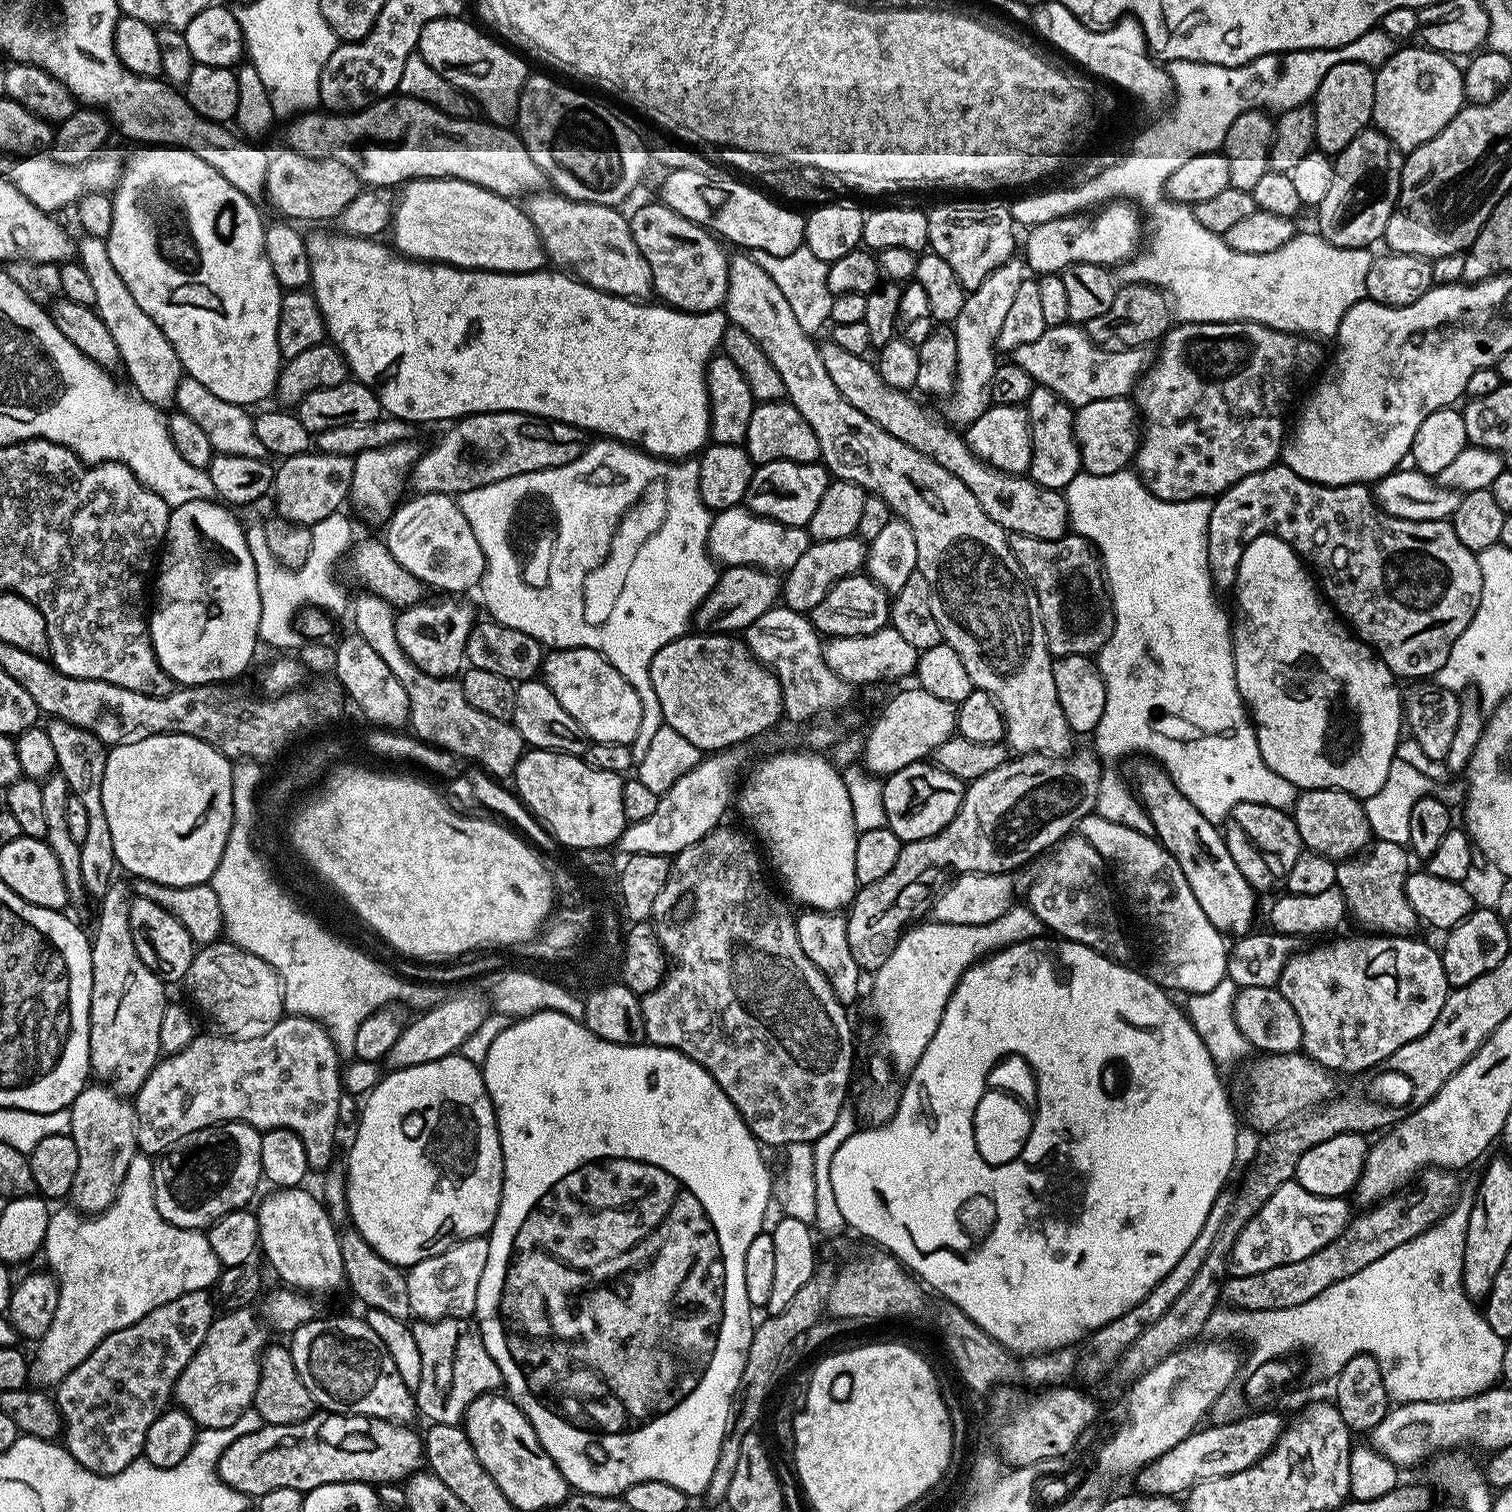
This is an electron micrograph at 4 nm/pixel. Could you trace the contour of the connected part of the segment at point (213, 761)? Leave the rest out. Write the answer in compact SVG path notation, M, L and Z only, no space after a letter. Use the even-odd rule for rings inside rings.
M154 734L131 740L125 744L113 744L108 748L106 774L102 774L102 810L106 810L106 823L110 826L110 839L114 841L116 863L129 872L129 877L138 880L158 882L162 886L198 886L207 884L212 879L218 862L222 860L222 850L226 850L226 838L234 818L234 790L232 789L232 765L229 757L223 756L218 749L186 734Z

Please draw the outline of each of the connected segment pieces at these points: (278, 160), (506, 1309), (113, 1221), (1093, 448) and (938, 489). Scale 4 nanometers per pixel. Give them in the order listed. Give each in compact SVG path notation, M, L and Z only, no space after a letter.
M281 146L268 157L264 196L280 211L277 213L289 221L333 221L361 190L360 180L346 166L342 166L342 162L312 160L286 146Z
M536 1012L533 1016L521 1016L513 1019L509 1028L504 1028L488 1044L488 1053L482 1059L482 1071L486 1090L490 1094L490 1102L496 1111L496 1125L502 1142L504 1155L504 1185L502 1186L502 1202L498 1206L496 1221L488 1236L490 1258L486 1258L486 1270L482 1270L482 1282L478 1282L478 1302L474 1313L475 1323L490 1358L498 1366L504 1379L503 1387L507 1395L516 1403L518 1410L526 1414L530 1426L534 1426L534 1434L538 1434L538 1442L542 1442L542 1450L550 1454L554 1466L566 1478L569 1489L585 1496L614 1496L619 1497L630 1486L638 1482L653 1480L667 1482L677 1490L686 1486L685 1494L690 1498L707 1493L710 1474L714 1474L714 1466L718 1466L718 1450L722 1446L723 1434L726 1431L726 1416L730 1411L732 1396L738 1390L739 1380L742 1378L743 1366L746 1364L747 1351L750 1350L752 1332L754 1329L754 1309L750 1298L746 1298L746 1249L750 1242L765 1227L764 1215L768 1212L768 1200L773 1199L774 1176L768 1173L768 1164L764 1161L762 1145L756 1139L734 1106L730 1098L710 1078L710 1074L698 1062L694 1062L677 1048L660 1048L657 1044L641 1042L639 1044L615 1044L606 1042L590 1031L583 1022L570 1018L566 1014L557 1012Z
M137 1154L130 1162L130 1170L126 1170L126 1178L122 1178L122 1186L118 1190L114 1202L104 1212L85 1214L76 1211L71 1206L65 1206L65 1208L55 1209L51 1213L42 1251L47 1260L47 1267L52 1275L56 1277L60 1293L58 1294L58 1310L54 1310L54 1322L50 1322L50 1330L46 1330L46 1334L35 1345L36 1357L33 1355L30 1360L30 1380L33 1385L48 1386L44 1384L49 1384L49 1386L55 1386L60 1384L62 1378L66 1378L66 1374L70 1374L70 1370L74 1370L74 1366L78 1366L78 1362L82 1362L87 1358L105 1338L110 1334L114 1334L114 1330L126 1330L126 1326L138 1322L138 1318L150 1314L150 1310L154 1310L158 1306L166 1306L166 1302L174 1302L174 1298L182 1298L182 1294L211 1289L217 1283L222 1271L222 1265L220 1265L218 1258L214 1255L214 1250L210 1250L210 1242L207 1235L195 1228L174 1226L170 1222L166 1222L166 1218L162 1218L162 1214L158 1214L158 1206L154 1202L153 1163L153 1157Z
M1122 396L1102 398L1098 402L1086 402L1086 406L1075 409L1074 430L1083 471L1090 474L1114 474L1125 471L1133 463L1140 446L1142 421L1131 399Z
M733 255L728 262L728 285L726 286L726 298L722 305L722 312L728 324L733 324L742 330L746 330L746 334L750 334L750 338L754 338L754 342L758 342L758 346L762 346L762 354L766 354L766 358L770 358L770 363L774 365L774 370L778 370L778 375L782 378L784 394L788 403L795 406L798 414L802 414L802 418L810 423L810 430L814 430L814 434L818 438L818 446L820 447L820 460L829 473L837 480L854 482L858 486L862 486L865 493L882 497L893 513L910 526L910 530L914 534L914 546L918 546L916 571L920 572L922 578L926 578L926 582L930 582L932 587L930 606L934 606L934 618L938 618L938 626L940 627L943 643L949 644L958 654L958 658L962 658L962 666L966 666L966 674L970 674L970 682L973 689L977 692L986 693L994 701L996 707L999 708L1000 713L1004 715L1004 734L1007 747L1016 754L1046 752L1050 756L1064 756L1071 753L1074 748L1074 745L1072 745L1074 733L1066 722L1066 714L1062 714L1062 705L1058 703L1058 690L1054 690L1054 670L1052 669L1054 657L1048 650L1048 643L1042 630L1038 598L1036 597L1034 586L1028 580L1028 576L1022 570L1022 566L1018 566L1018 558L1014 558L1014 554L1010 550L1009 533L1005 532L1002 526L998 526L998 522L994 522L994 518L990 518L990 514L986 514L986 510L982 510L982 506L978 506L978 498L974 498L974 494L970 494L970 490L966 490L966 485L963 482L958 482L958 478L954 478L954 474L950 474L950 470L938 466L938 462L934 462L926 454L906 446L906 442L898 442L898 438L894 438L894 434L890 434L886 430L882 430L882 426L870 422L870 418L862 414L861 411L856 410L838 392L837 386L834 386L833 379L829 377L829 372L825 369L825 363L822 362L820 344L817 341L812 341L815 339L794 318L793 309L789 302L786 302L786 297L778 290L778 285L752 260L751 255L736 255L740 256L735 257Z

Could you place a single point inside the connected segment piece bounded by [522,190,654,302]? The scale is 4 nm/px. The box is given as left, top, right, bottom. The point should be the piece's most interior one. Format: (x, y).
(592, 243)

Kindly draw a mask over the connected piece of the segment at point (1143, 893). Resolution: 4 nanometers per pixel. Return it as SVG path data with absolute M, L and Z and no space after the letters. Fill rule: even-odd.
M1100 815L1078 821L1078 832L1098 850L1107 867L1116 871L1125 898L1136 907L1138 915L1144 916L1153 938L1160 940L1154 971L1156 983L1173 993L1214 990L1227 977L1230 944L1223 932L1209 924L1206 913L1198 906L1198 898L1194 898L1194 890L1186 884L1186 874L1176 867L1174 854L1161 848L1155 835L1114 822L1111 815Z

